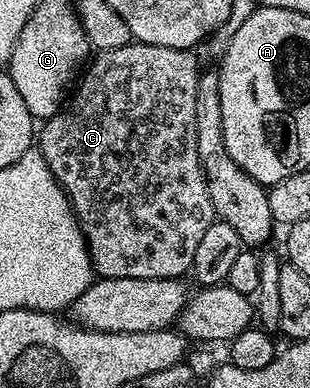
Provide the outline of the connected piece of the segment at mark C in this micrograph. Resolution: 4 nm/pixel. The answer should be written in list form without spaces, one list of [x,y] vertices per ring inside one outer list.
[[[137,42],[125,44],[116,50],[98,52],[95,57],[94,65],[92,65],[92,60],[89,67],[85,69],[87,72],[82,85],[80,85],[81,80],[77,85],[78,93],[76,93],[77,88],[73,93],[74,101],[72,101],[72,96],[61,112],[49,117],[43,123],[46,124],[43,128],[41,125],[40,135],[36,140],[37,147],[52,170],[54,181],[66,191],[66,196],[70,199],[70,205],[74,208],[74,216],[78,219],[78,225],[82,228],[86,245],[90,251],[90,262],[99,277],[156,278],[157,280],[176,280],[185,277],[185,272],[187,275],[194,267],[200,237],[216,219],[212,198],[208,194],[206,175],[202,172],[202,163],[196,150],[196,90],[200,75],[200,61],[193,51],[185,48],[152,46]]]

